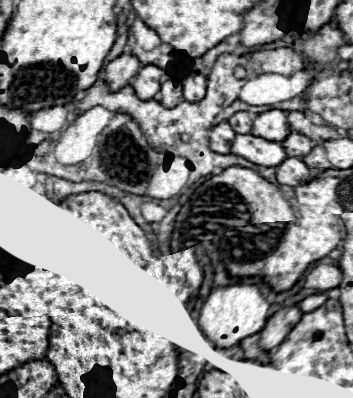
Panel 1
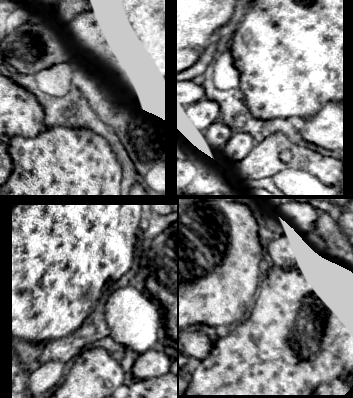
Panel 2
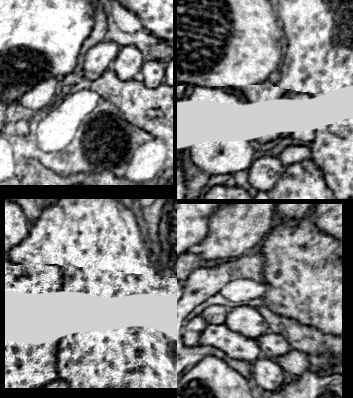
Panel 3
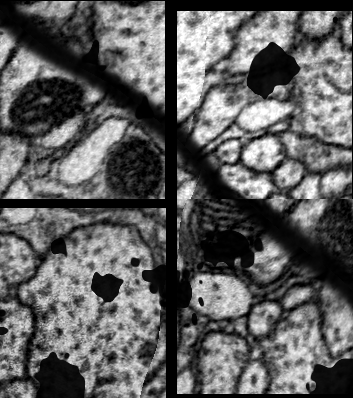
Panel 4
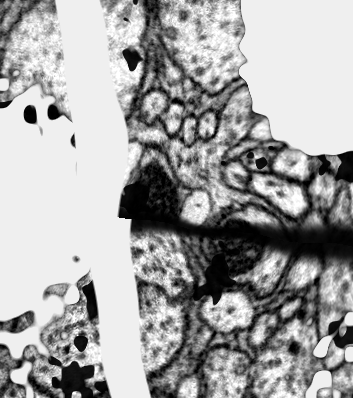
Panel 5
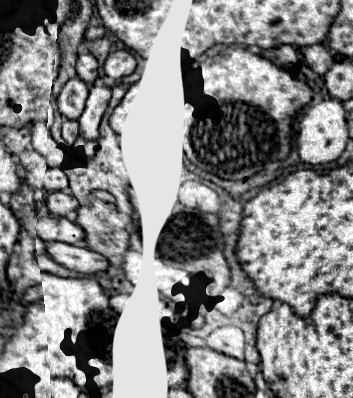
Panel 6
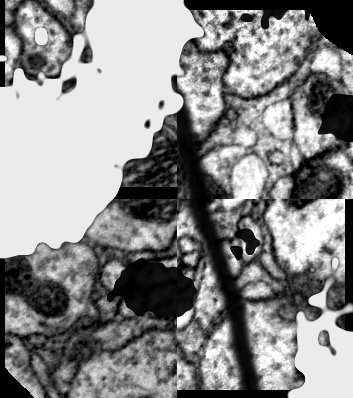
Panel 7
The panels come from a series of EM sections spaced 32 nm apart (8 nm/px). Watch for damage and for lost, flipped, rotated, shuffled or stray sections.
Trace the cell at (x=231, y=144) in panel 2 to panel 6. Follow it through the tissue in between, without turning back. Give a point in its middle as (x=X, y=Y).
(x=54, y=179)

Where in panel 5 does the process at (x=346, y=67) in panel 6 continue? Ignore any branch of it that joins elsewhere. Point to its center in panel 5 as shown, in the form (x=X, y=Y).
(x=263, y=327)

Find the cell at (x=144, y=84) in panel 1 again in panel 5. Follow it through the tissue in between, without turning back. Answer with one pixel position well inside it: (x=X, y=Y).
(x=175, y=117)

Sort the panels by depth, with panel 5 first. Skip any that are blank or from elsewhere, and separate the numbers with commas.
5, 1, 2, 4, 3, 7, 6

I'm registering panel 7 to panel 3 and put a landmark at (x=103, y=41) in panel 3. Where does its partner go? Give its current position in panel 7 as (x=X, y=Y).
(x=260, y=259)

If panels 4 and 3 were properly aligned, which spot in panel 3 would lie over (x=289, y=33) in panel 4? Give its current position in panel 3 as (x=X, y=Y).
(x=264, y=221)

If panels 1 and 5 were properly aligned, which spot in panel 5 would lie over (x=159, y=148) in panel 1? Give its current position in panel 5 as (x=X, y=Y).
(x=183, y=183)

